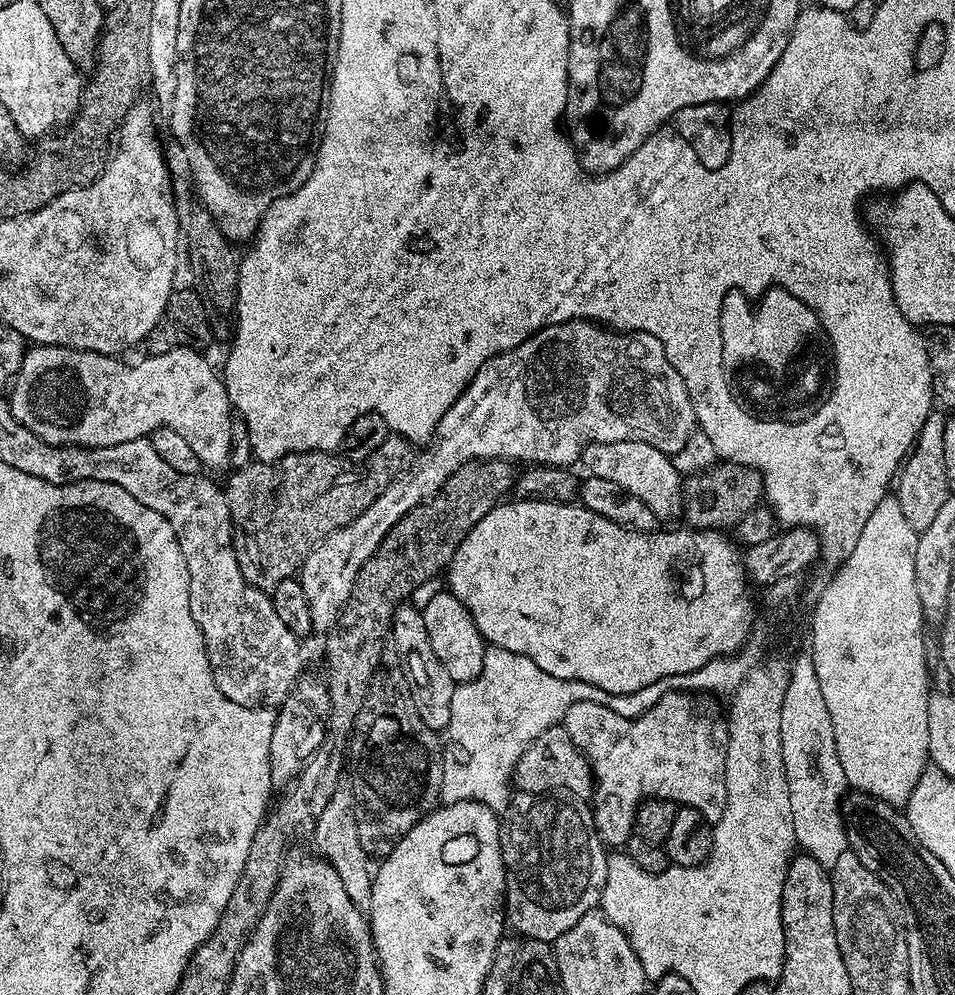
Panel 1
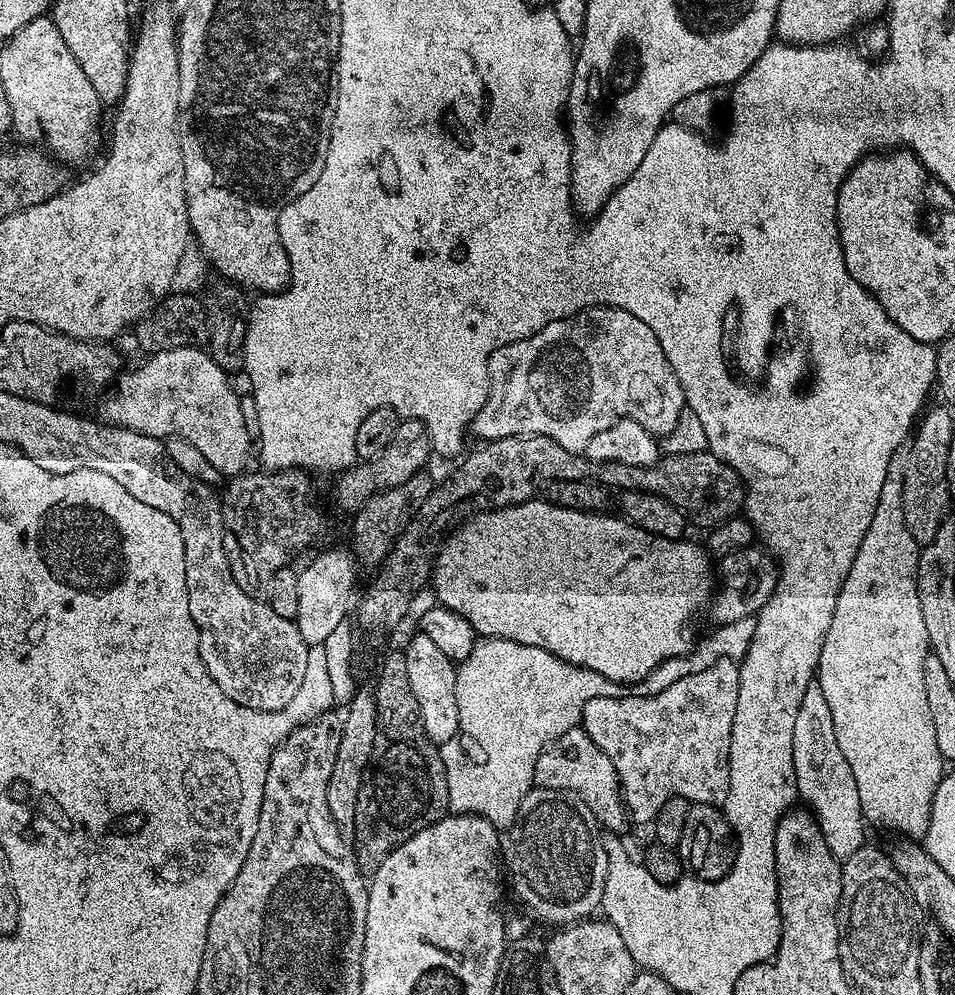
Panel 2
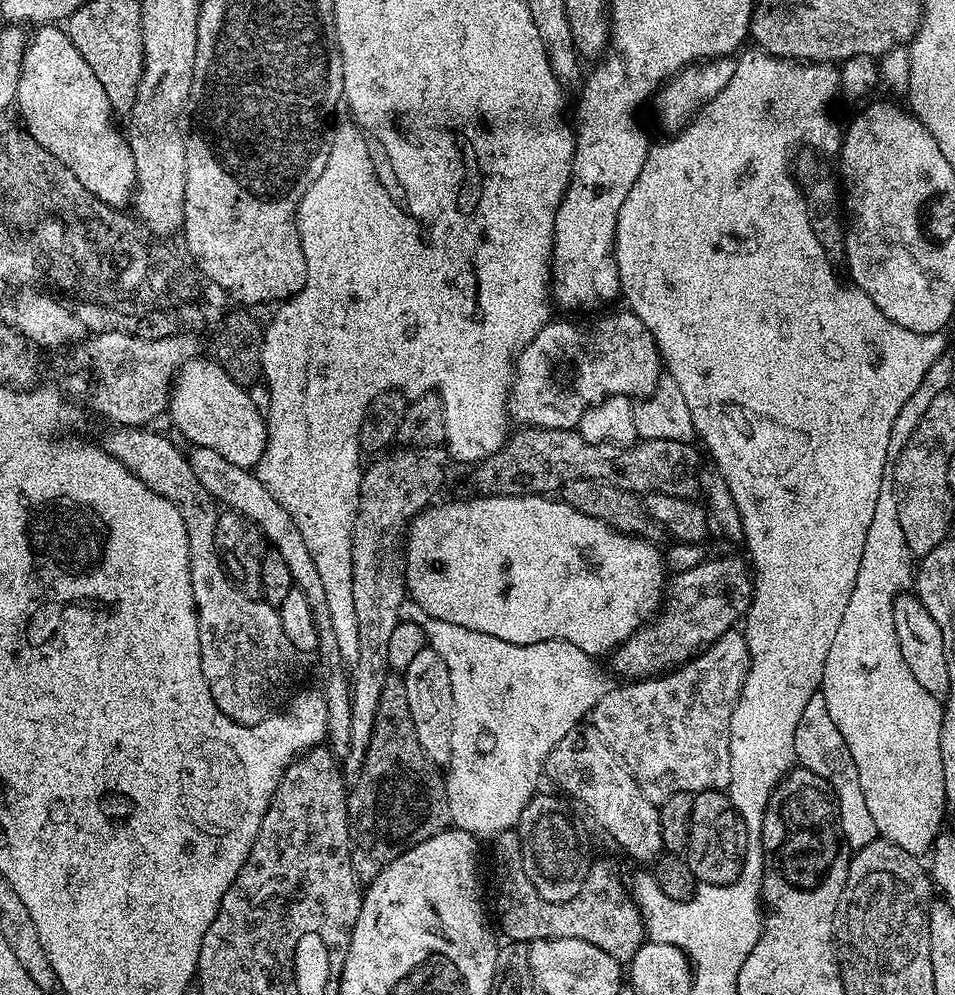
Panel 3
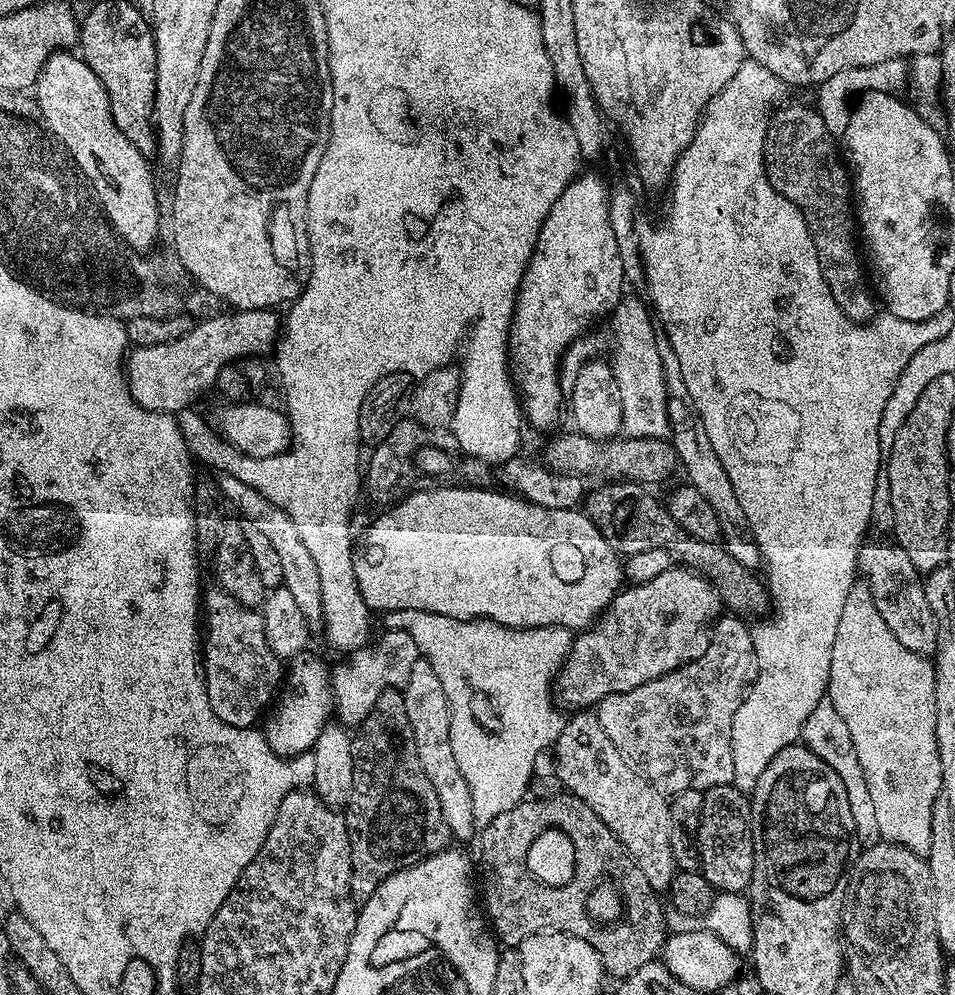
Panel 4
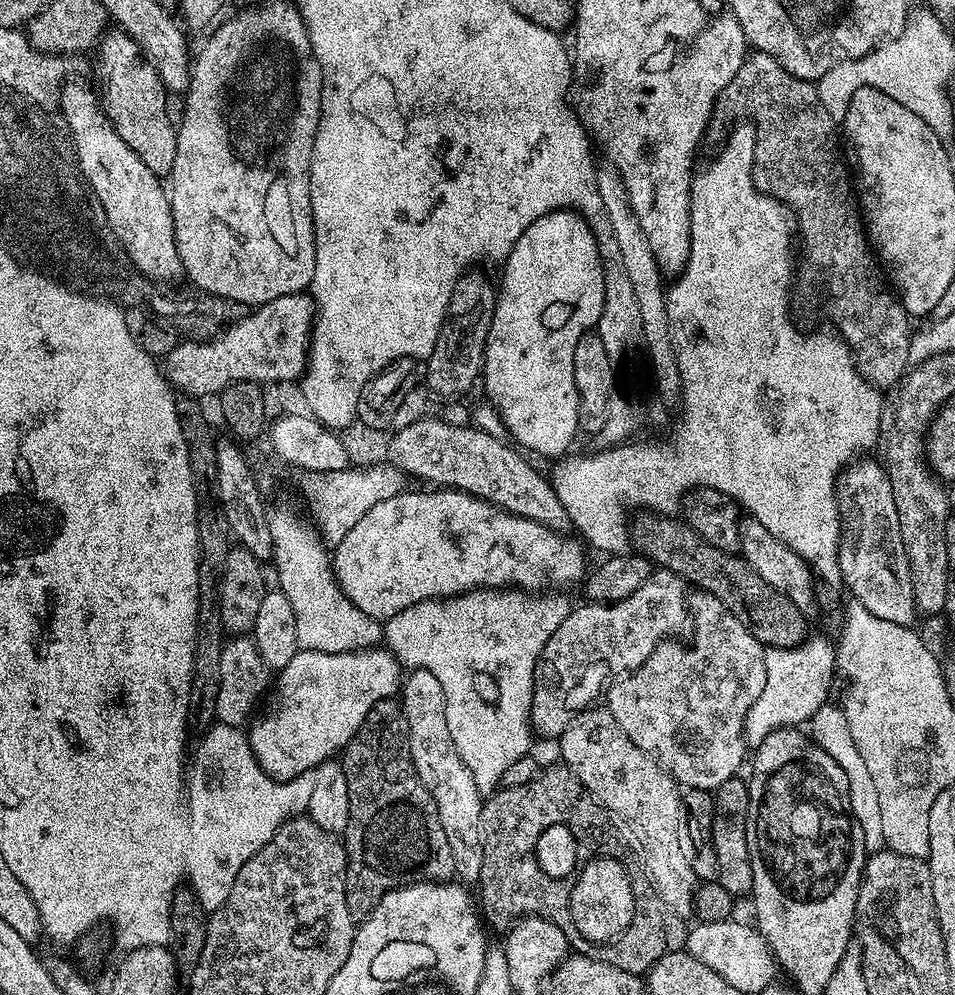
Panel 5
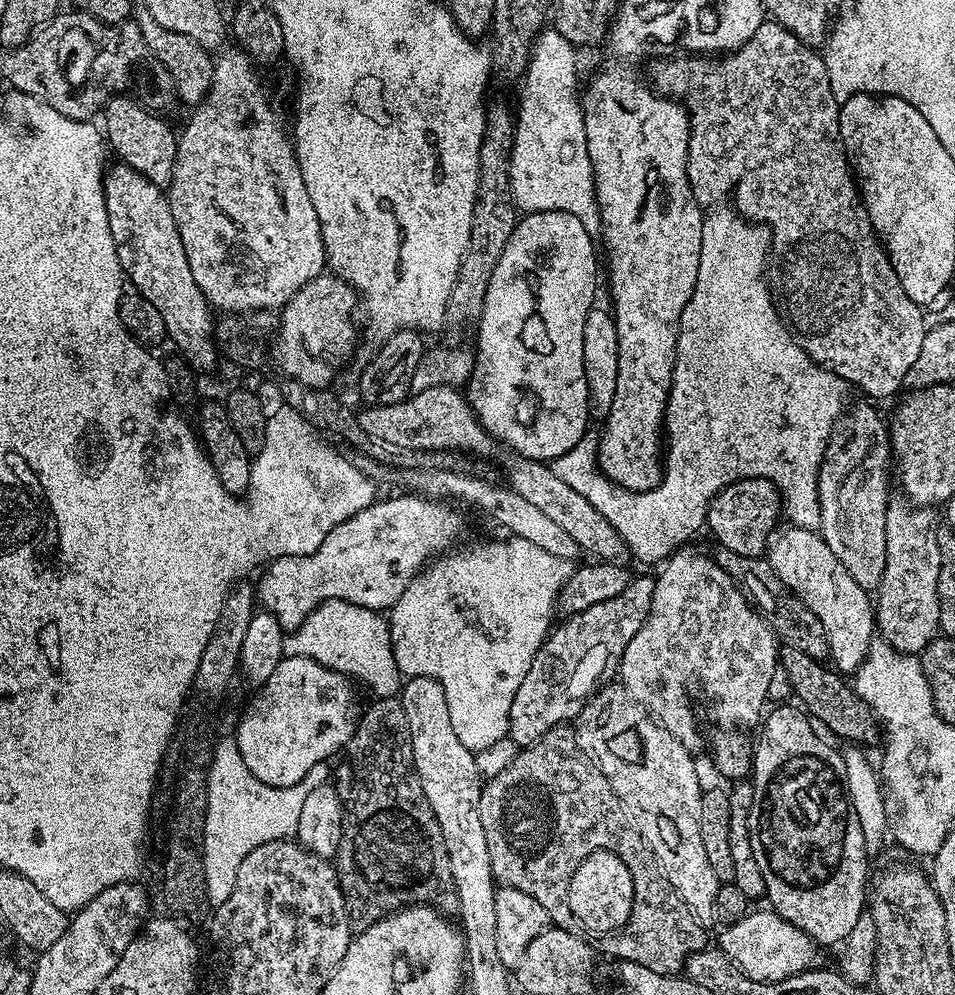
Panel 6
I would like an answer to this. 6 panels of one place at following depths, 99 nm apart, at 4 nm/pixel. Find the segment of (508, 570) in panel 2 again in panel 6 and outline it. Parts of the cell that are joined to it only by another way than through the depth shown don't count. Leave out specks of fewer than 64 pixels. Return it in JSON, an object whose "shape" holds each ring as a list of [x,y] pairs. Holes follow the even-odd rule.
{"shape":[[[420,494],[406,495],[392,496],[389,500],[377,499],[375,504],[366,506],[366,510],[358,510],[354,518],[334,526],[334,530],[326,534],[326,542],[322,542],[322,546],[318,546],[318,550],[310,556],[280,556],[259,573],[259,603],[278,618],[285,633],[295,632],[307,616],[327,600],[345,600],[379,613],[391,610],[410,586],[411,580],[423,571],[429,561],[452,548],[451,544],[459,538],[464,528],[464,520],[451,508],[453,505]]]}

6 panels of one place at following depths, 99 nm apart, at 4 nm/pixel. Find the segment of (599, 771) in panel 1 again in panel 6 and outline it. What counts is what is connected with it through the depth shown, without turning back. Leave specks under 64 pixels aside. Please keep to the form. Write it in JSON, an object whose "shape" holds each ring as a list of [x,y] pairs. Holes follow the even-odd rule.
{"shape":[[[681,546],[663,561],[660,570],[660,576],[655,577],[654,598],[650,602],[648,616],[638,634],[630,638],[626,650],[618,657],[618,680],[625,693],[635,703],[646,706],[658,723],[689,750],[696,750],[700,744],[700,736],[696,733],[696,712],[692,709],[692,696],[688,693],[691,684],[700,684],[701,690],[714,703],[720,704],[720,712],[726,719],[759,725],[765,711],[764,703],[770,700],[770,682],[778,670],[776,633],[750,603],[737,581],[730,573],[722,571],[711,555],[703,556],[692,546]]]}

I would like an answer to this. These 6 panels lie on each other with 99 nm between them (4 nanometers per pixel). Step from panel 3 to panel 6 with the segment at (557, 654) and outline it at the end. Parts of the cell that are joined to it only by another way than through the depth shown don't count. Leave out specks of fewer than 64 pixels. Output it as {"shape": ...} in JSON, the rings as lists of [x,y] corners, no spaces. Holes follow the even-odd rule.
{"shape":[[[509,535],[506,540],[482,542],[466,547],[460,554],[451,553],[431,561],[415,576],[406,588],[396,605],[388,614],[389,628],[391,630],[391,644],[394,650],[395,664],[403,677],[434,678],[446,693],[446,706],[450,715],[450,723],[454,726],[454,734],[462,741],[462,746],[469,748],[473,754],[481,754],[487,748],[492,748],[500,739],[508,736],[508,723],[510,722],[510,702],[514,702],[514,694],[518,694],[518,686],[522,686],[522,678],[526,678],[526,670],[530,670],[530,662],[534,662],[536,652],[550,635],[553,627],[552,615],[557,615],[556,599],[566,582],[570,578],[574,564],[566,558],[550,554],[542,550],[526,538]]]}

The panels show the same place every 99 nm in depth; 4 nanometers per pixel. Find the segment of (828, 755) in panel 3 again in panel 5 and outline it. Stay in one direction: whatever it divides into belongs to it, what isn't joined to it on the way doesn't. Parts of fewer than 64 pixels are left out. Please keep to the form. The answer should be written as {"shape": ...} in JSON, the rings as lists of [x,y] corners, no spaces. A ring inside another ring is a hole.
{"shape":[[[835,702],[823,704],[813,714],[810,727],[812,727],[810,735],[813,742],[822,750],[826,750],[826,754],[830,754],[830,758],[834,758],[834,762],[838,762],[838,766],[842,766],[842,770],[846,774],[846,786],[850,790],[850,810],[862,830],[865,853],[881,851],[885,847],[885,842],[882,838],[882,813],[878,802],[878,793],[874,786],[874,777],[870,775],[870,770],[862,759],[858,746],[854,746],[854,738],[850,735],[850,725],[846,722],[843,707]]]}

